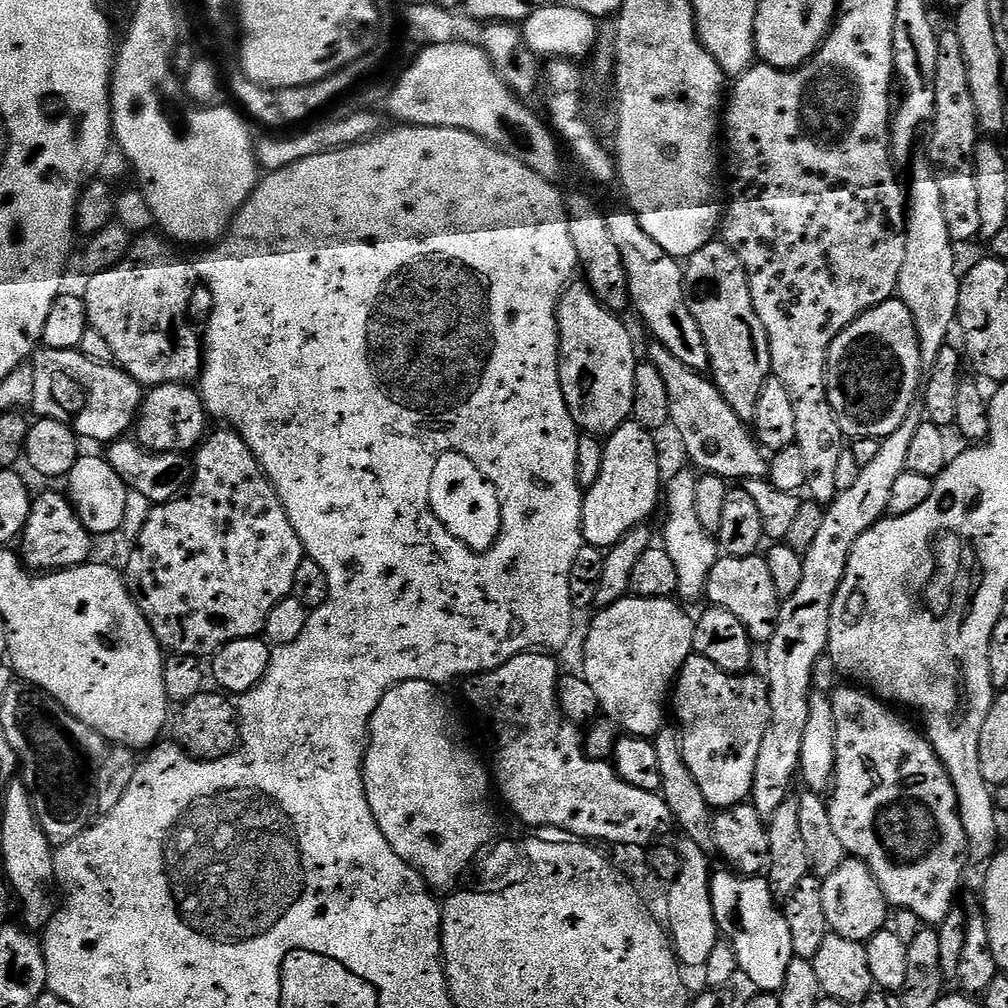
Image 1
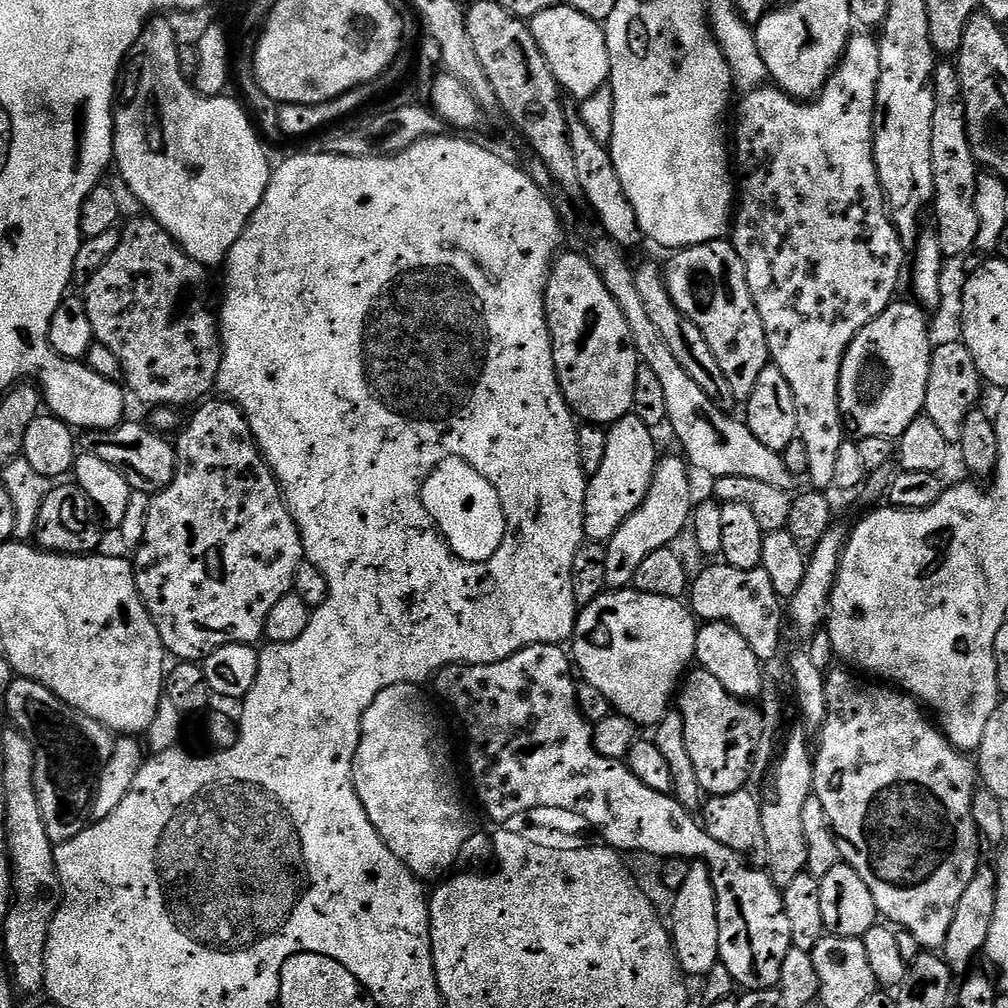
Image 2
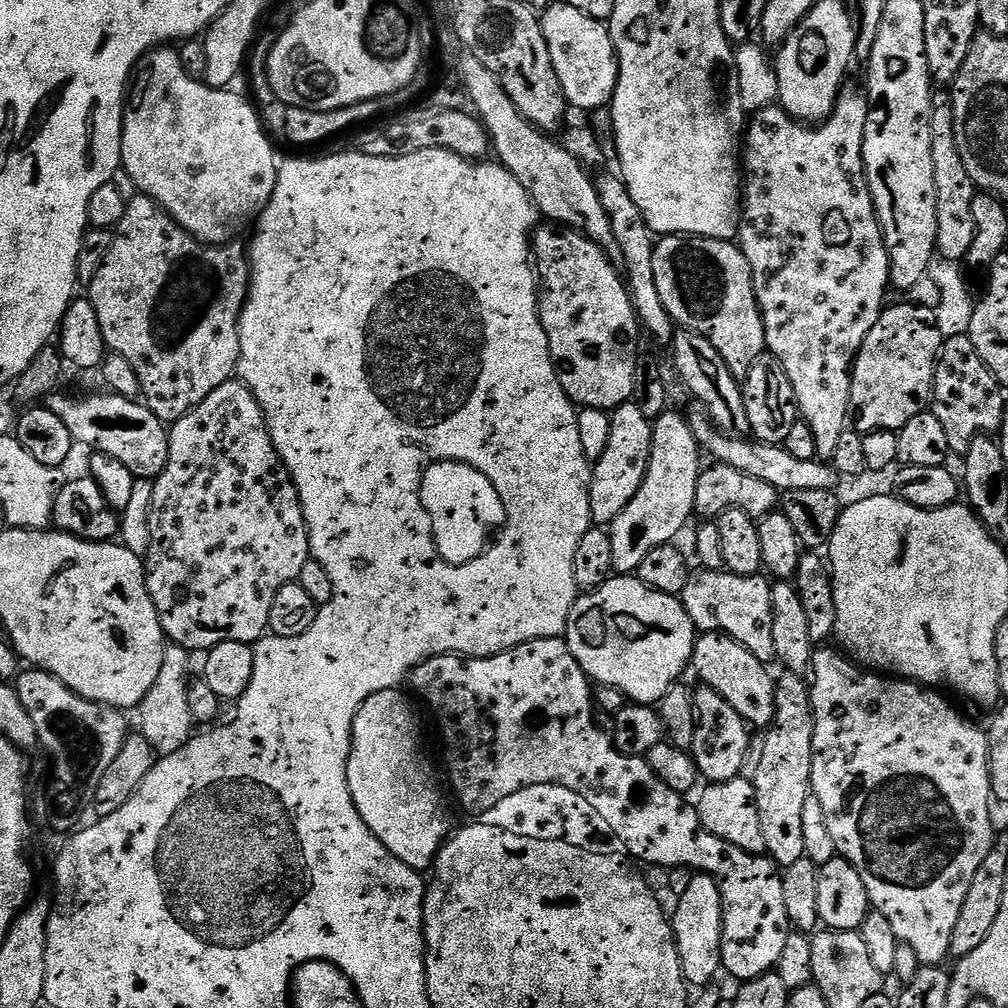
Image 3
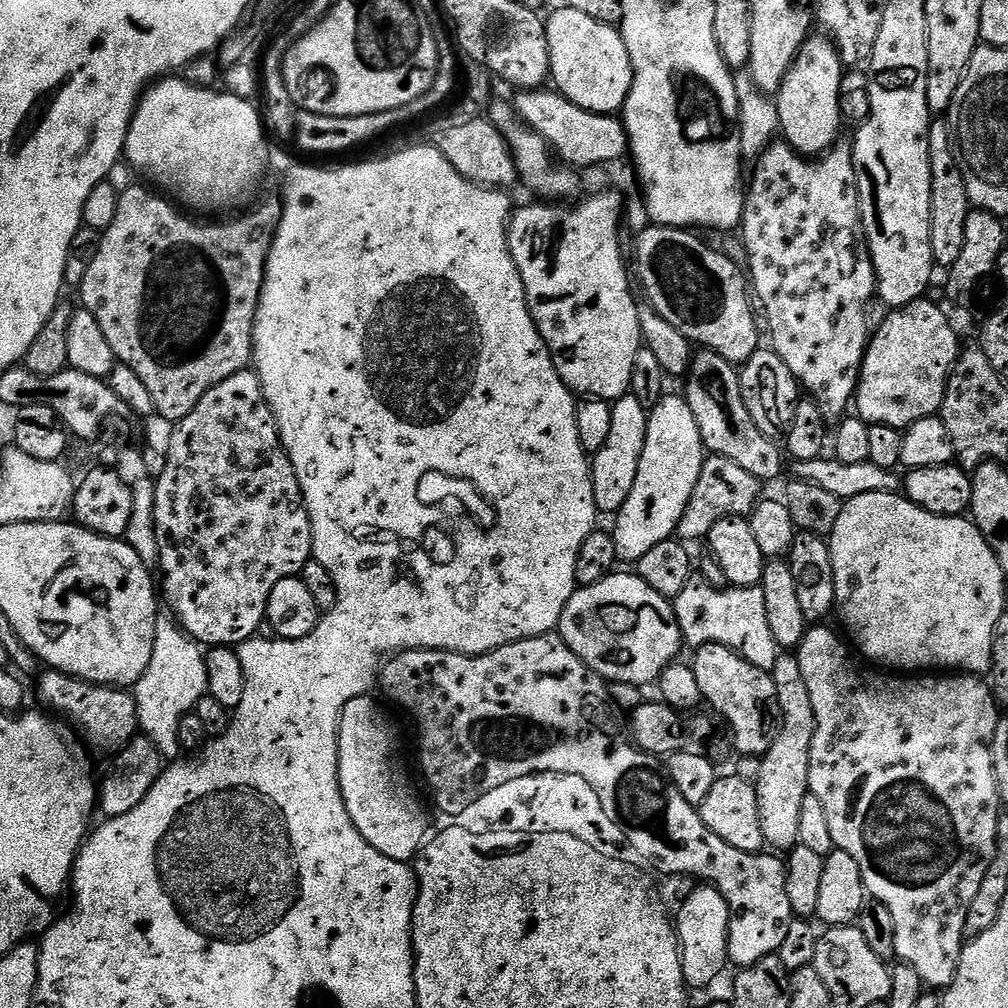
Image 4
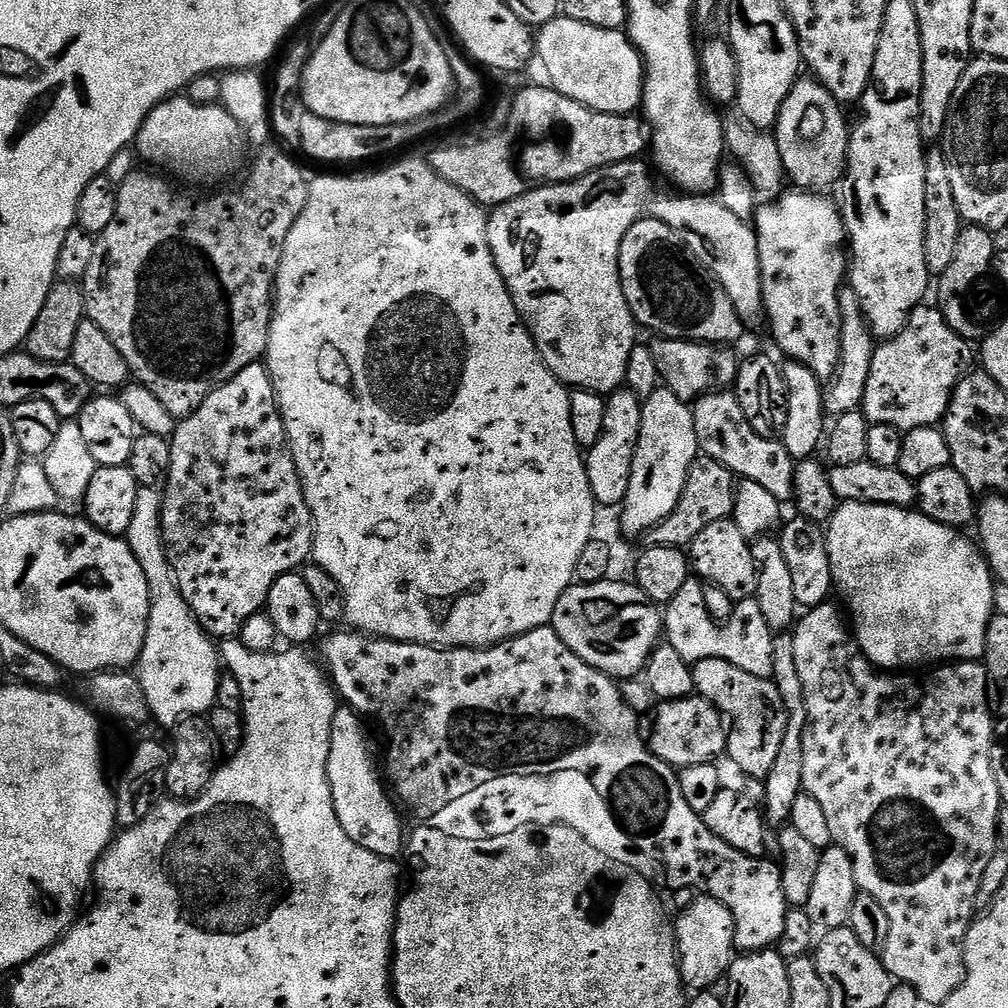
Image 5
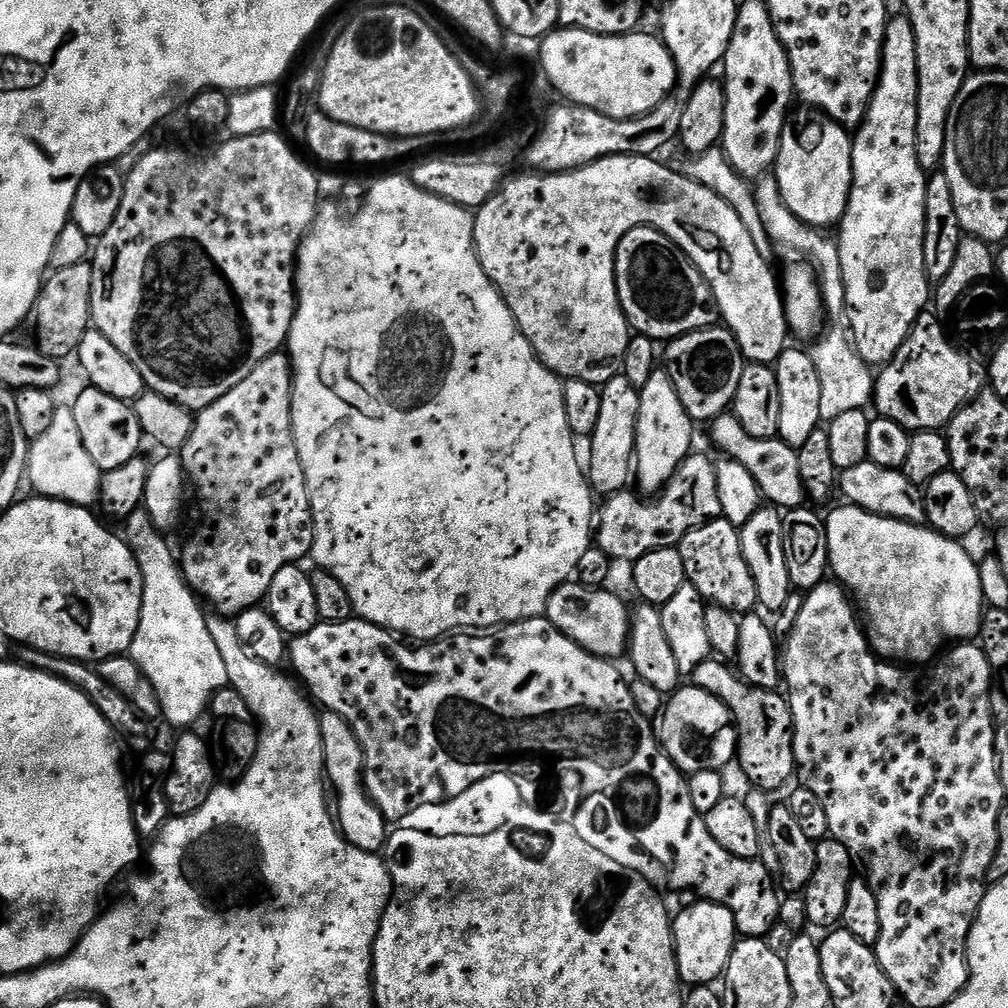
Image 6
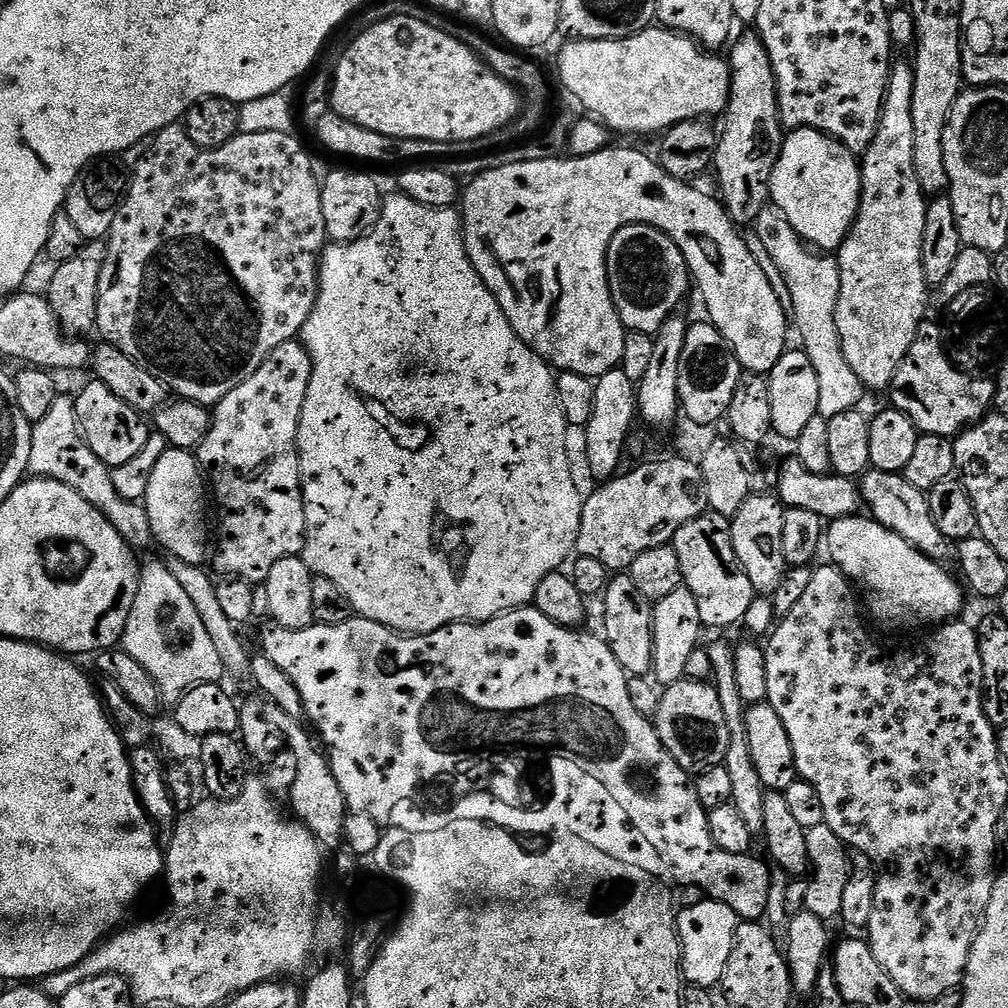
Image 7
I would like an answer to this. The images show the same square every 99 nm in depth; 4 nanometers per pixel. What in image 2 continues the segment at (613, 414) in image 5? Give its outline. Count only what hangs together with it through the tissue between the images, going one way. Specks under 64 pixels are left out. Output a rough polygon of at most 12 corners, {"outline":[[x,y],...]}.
{"outline":[[635,414],[607,429],[588,480],[584,534],[607,542],[656,473],[653,429]]}

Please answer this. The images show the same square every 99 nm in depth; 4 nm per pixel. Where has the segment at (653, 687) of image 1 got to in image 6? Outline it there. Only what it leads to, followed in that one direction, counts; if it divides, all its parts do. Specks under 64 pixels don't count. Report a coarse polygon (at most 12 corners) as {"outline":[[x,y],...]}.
{"outline":[[569,582],[546,618],[605,658],[628,647],[630,608],[603,587]]}

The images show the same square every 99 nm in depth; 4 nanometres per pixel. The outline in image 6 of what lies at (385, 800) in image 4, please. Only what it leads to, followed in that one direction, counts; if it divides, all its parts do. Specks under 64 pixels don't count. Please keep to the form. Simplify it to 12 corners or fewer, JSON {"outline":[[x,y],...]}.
{"outline":[[320,716],[326,780],[338,827],[358,850],[379,853],[390,825],[364,788],[350,725]]}

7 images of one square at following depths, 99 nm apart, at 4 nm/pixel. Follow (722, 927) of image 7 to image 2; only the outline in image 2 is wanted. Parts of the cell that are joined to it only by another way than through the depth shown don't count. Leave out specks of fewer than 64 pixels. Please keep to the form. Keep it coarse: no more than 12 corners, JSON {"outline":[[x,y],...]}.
{"outline":[[690,863],[670,935],[687,976],[718,963],[712,872]]}

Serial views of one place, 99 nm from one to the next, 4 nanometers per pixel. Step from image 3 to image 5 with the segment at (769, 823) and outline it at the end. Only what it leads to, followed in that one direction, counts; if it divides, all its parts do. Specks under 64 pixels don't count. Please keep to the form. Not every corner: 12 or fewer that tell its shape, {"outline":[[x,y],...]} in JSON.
{"outline":[[792,632],[774,635],[774,679],[788,711],[786,738],[763,780],[769,825],[791,821],[808,725]]}

